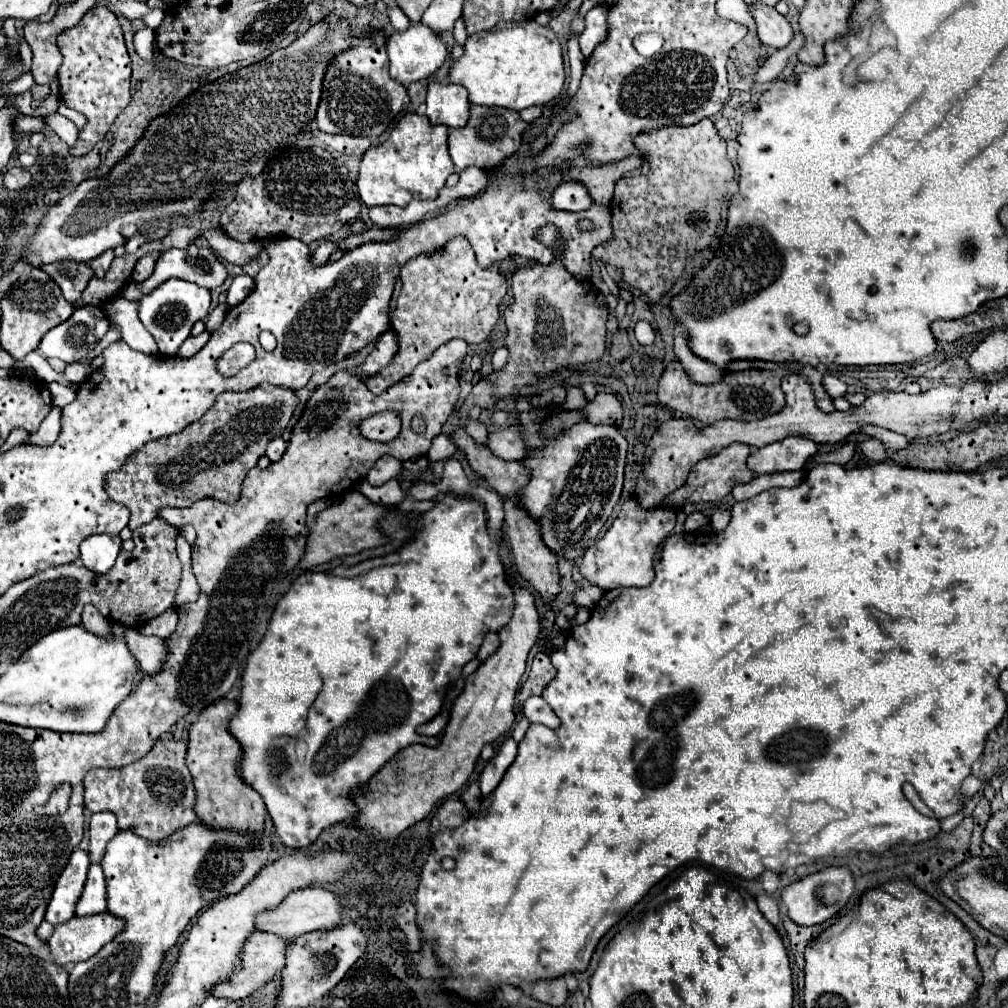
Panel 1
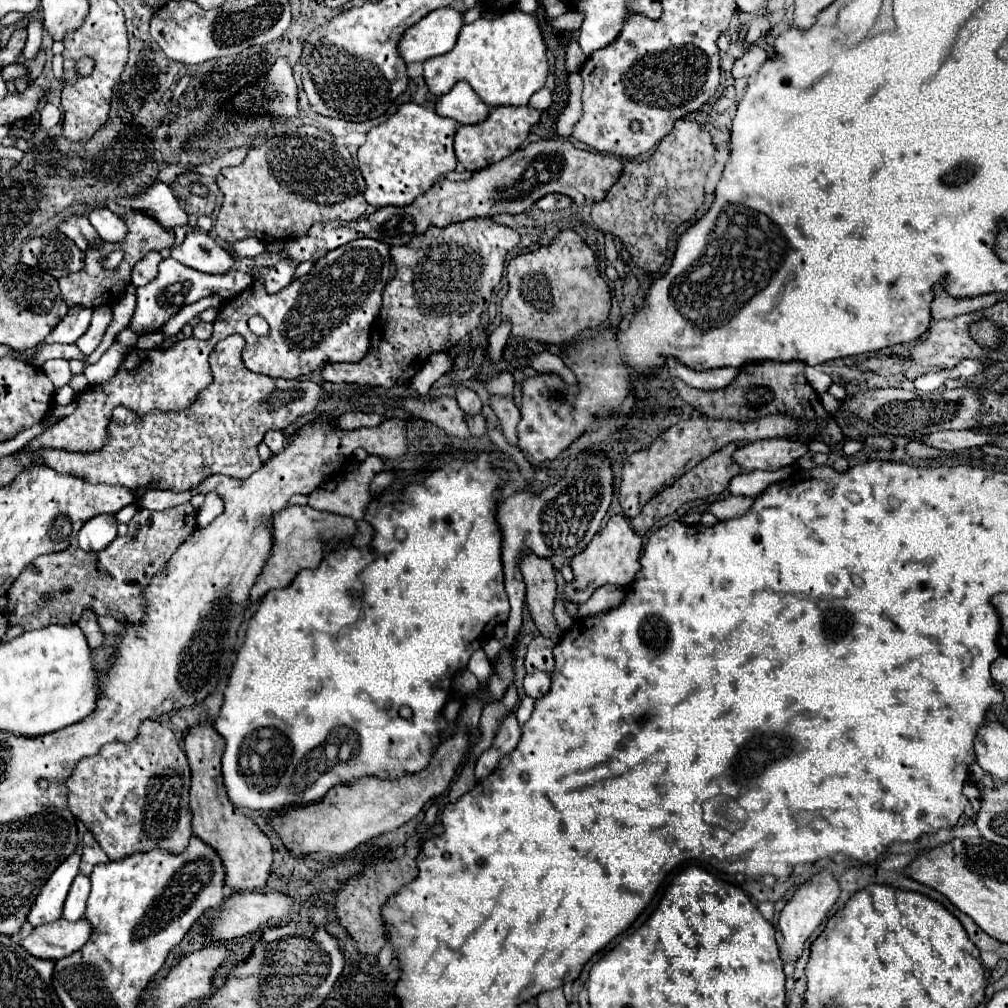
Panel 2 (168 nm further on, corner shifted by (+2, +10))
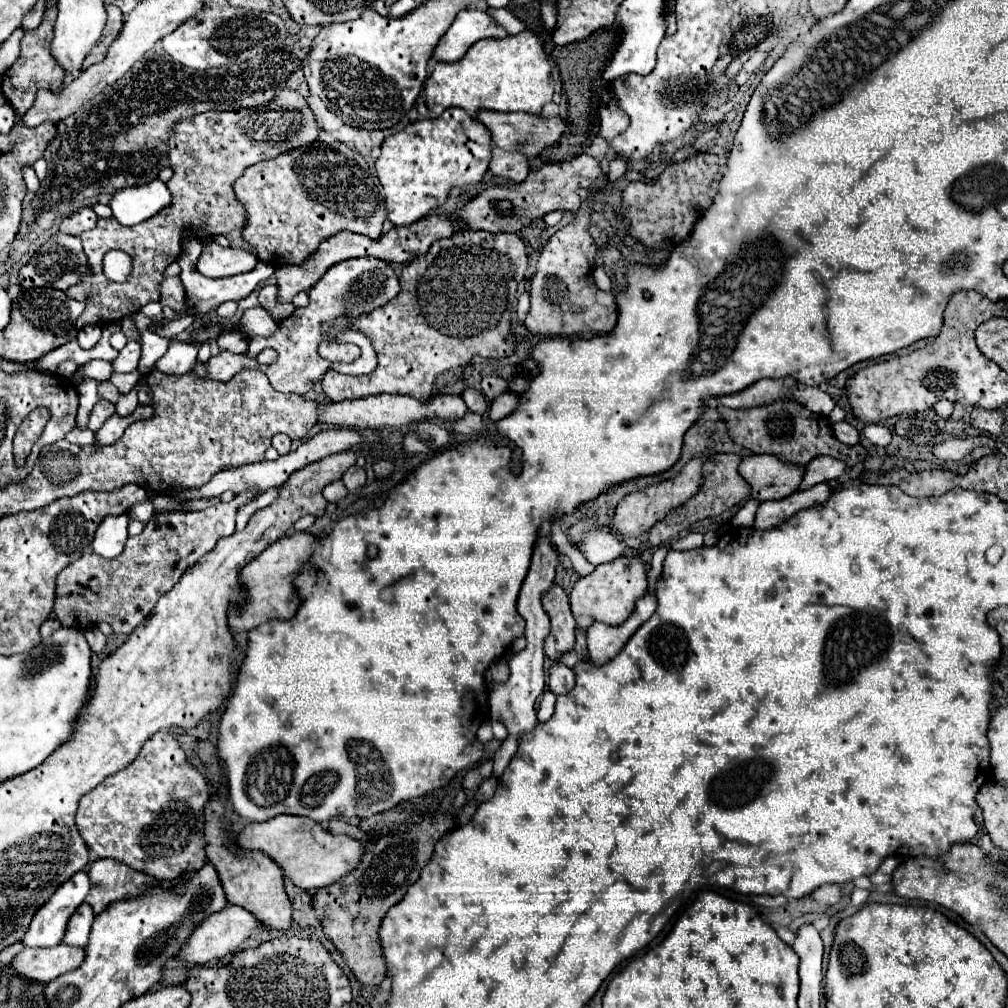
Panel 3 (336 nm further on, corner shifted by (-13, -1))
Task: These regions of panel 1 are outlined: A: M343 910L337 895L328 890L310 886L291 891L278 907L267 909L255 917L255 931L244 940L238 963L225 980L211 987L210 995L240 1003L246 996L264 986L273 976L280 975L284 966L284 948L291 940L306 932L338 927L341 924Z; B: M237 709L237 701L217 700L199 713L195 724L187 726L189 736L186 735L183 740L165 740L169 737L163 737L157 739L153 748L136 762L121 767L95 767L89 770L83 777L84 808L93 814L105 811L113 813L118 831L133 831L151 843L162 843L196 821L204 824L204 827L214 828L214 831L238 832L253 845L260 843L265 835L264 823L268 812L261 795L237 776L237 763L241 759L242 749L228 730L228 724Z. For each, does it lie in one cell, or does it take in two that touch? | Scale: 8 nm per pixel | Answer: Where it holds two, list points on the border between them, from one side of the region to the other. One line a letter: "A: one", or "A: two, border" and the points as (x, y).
A: two, border (255, 931), (275, 933), (290, 940)
B: two, border (186, 737), (185, 764), (195, 793), (193, 810), (197, 820)

